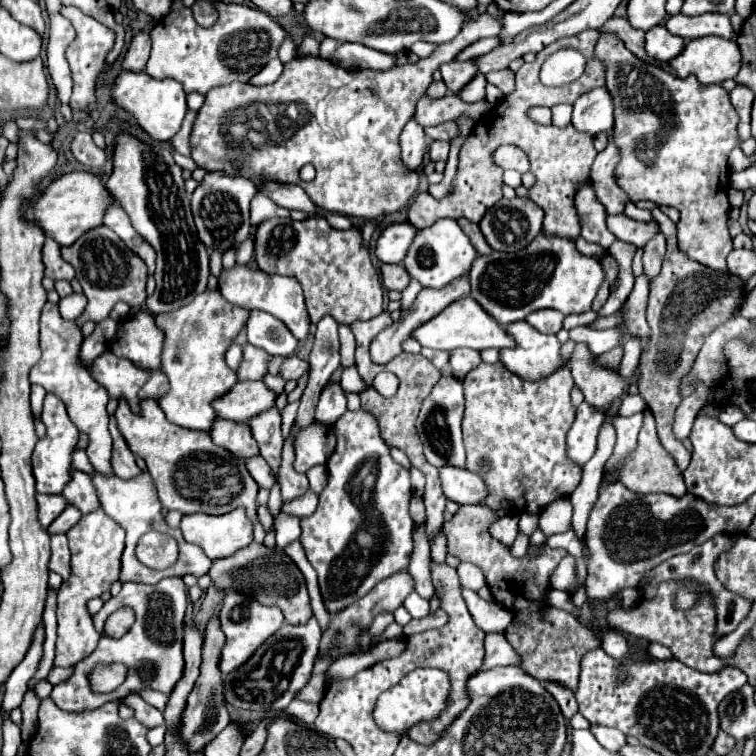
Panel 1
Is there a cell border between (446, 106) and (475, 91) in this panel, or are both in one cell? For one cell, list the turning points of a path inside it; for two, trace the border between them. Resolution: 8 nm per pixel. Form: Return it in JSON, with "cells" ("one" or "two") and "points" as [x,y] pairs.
{"cells":"two","points":[[459,96],[463,101],[469,103],[486,100]]}

